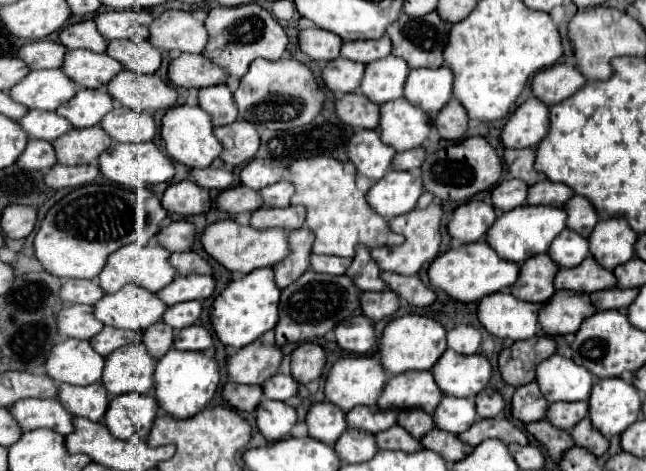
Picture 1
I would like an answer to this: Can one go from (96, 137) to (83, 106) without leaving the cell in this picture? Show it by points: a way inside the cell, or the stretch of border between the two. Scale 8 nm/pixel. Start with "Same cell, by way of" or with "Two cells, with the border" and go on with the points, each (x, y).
Two cells, with the border (72, 128), (83, 129), (99, 125)

